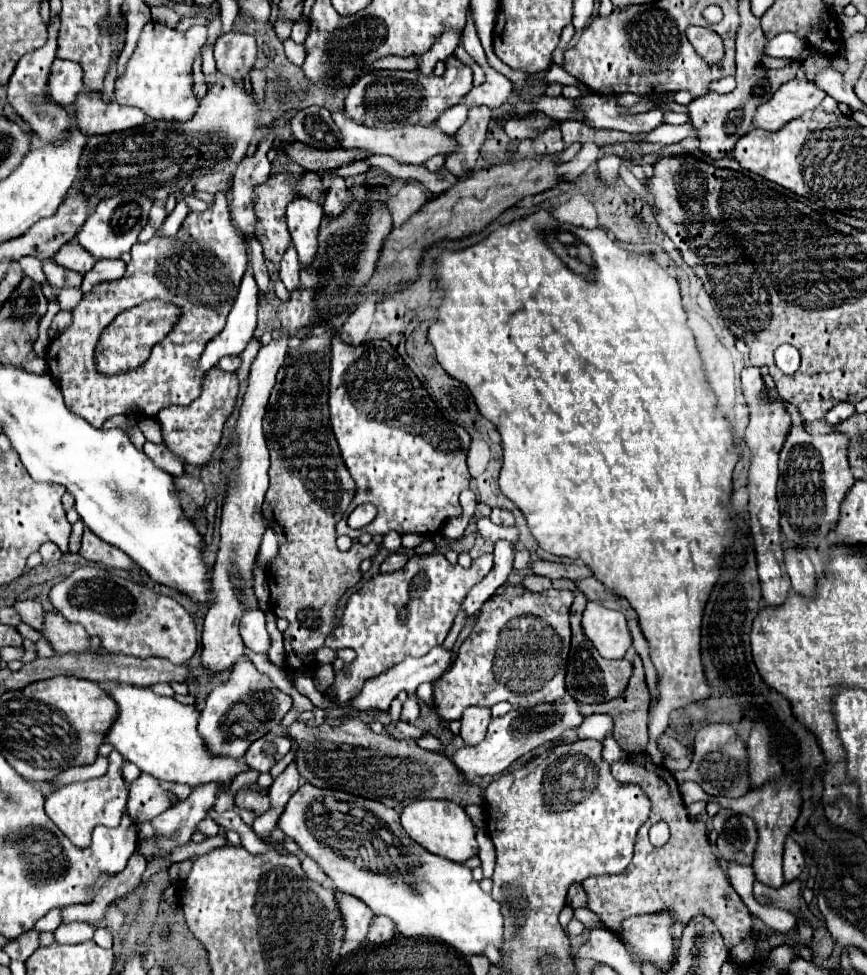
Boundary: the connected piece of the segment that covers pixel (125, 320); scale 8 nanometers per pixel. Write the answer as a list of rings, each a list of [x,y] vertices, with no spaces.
[[[146,300],[134,308],[124,310],[100,334],[100,340],[96,344],[96,370],[104,376],[112,376],[120,374],[120,370],[132,370],[142,366],[150,358],[154,344],[158,344],[160,338],[168,336],[180,314],[182,310],[166,300]]]

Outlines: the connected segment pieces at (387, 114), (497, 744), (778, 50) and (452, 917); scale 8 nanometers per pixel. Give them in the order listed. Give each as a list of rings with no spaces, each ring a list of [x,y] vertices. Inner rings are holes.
[[[448,58],[448,68],[442,76],[426,76],[420,70],[372,70],[358,78],[346,96],[346,114],[360,124],[378,128],[396,128],[412,124],[434,124],[434,120],[458,104],[472,88],[472,70],[458,58]]]
[[[574,698],[566,702],[556,702],[554,706],[536,706],[536,708],[512,708],[506,716],[494,718],[488,726],[486,738],[476,746],[464,746],[454,754],[456,766],[464,772],[468,780],[474,780],[476,776],[494,776],[506,770],[516,758],[522,754],[542,746],[544,742],[560,738],[566,730],[578,728],[584,722],[584,714],[580,714],[580,704],[574,702]]]
[[[782,32],[778,36],[774,36],[772,40],[768,40],[766,46],[766,54],[768,56],[776,56],[776,58],[792,58],[792,60],[804,60],[808,58],[810,46],[806,42],[800,42],[800,38],[792,32]]]
[[[304,784],[286,804],[278,828],[318,862],[336,890],[360,898],[376,916],[392,918],[402,936],[436,938],[468,958],[484,954],[486,946],[504,946],[500,902],[480,888],[466,864],[430,854],[416,844],[400,826],[396,810],[348,792]]]

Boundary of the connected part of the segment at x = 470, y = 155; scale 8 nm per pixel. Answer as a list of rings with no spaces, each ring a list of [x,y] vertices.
[[[476,106],[470,110],[468,120],[456,132],[456,150],[446,156],[446,168],[456,176],[466,176],[476,166],[480,156],[480,146],[488,132],[488,120],[492,118],[492,110],[488,106]]]

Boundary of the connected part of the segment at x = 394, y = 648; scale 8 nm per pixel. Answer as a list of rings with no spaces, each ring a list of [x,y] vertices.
[[[492,553],[483,554],[468,569],[452,565],[444,554],[426,554],[410,558],[406,566],[396,572],[376,574],[364,582],[362,590],[348,598],[340,624],[326,638],[326,646],[332,650],[352,648],[356,652],[354,662],[342,672],[336,672],[334,684],[328,688],[326,696],[344,706],[360,694],[366,680],[396,666],[406,654],[426,654],[432,646],[442,644],[468,590],[492,567]]]

